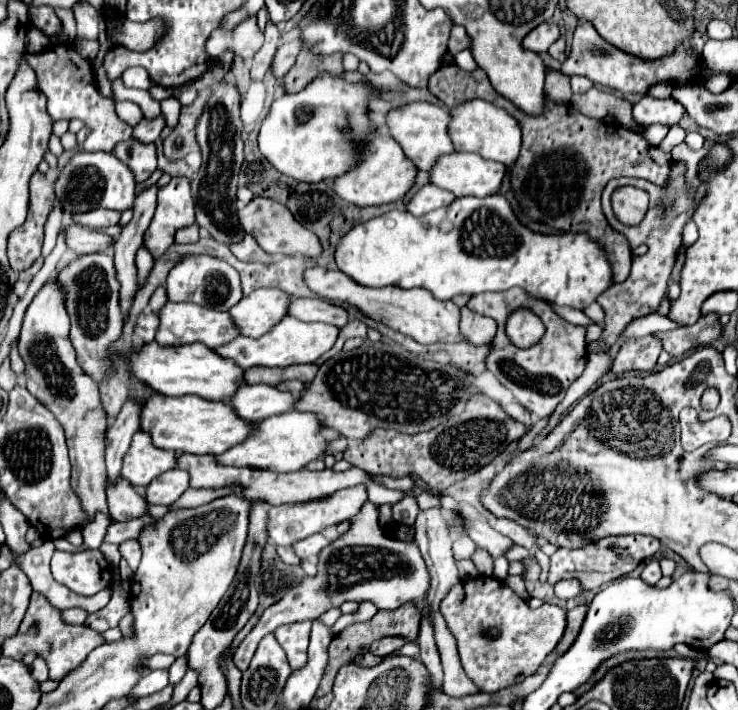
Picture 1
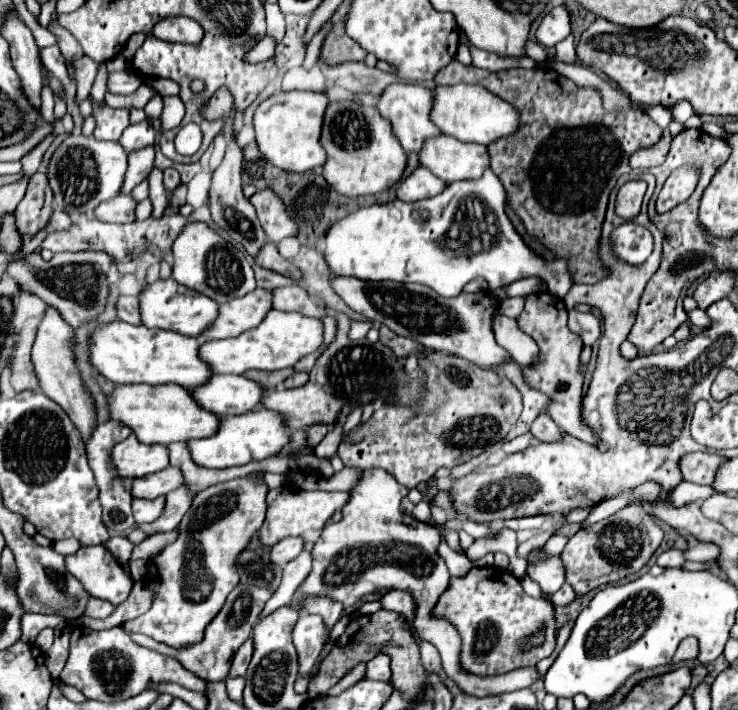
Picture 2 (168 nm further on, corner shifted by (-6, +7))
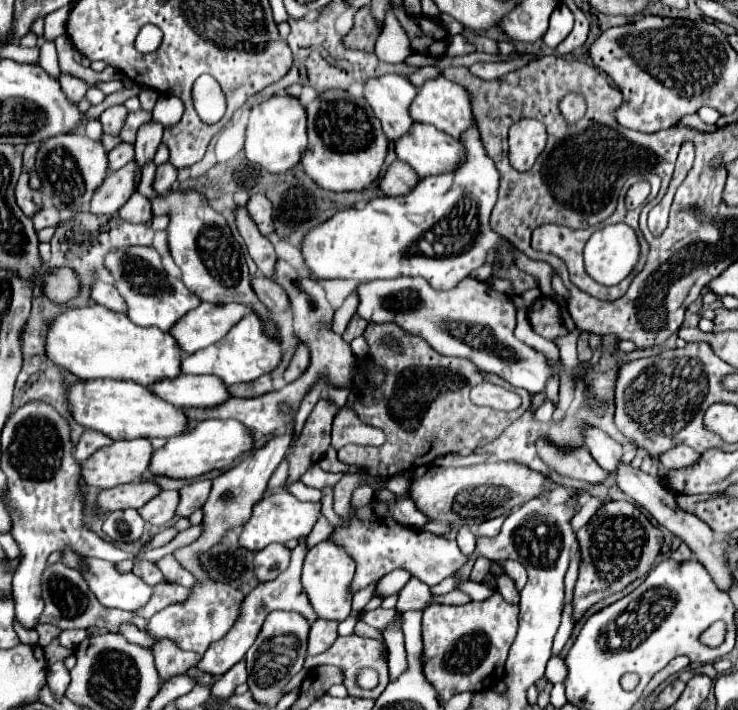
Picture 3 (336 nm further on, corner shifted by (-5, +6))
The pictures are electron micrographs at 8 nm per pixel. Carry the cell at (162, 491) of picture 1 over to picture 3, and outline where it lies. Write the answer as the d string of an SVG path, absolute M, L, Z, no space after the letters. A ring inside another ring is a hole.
M140 481L140 483L124 483L98 495L98 513L110 513L116 509L138 509L148 503L152 497L160 493L160 485L156 481Z

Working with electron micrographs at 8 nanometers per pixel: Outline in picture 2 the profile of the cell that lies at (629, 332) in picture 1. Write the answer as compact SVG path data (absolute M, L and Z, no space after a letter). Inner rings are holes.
M693 310L689 312L689 320L695 324L698 329L705 329L711 324L711 320L703 310Z

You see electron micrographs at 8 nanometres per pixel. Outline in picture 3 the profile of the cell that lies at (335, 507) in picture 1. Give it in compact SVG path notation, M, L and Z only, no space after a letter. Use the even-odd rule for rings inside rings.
M276 491L266 495L252 511L250 521L242 527L240 535L240 545L250 551L260 551L270 543L286 543L290 539L300 539L306 537L312 531L312 525L320 517L322 503L304 503L298 501L292 493L288 491Z

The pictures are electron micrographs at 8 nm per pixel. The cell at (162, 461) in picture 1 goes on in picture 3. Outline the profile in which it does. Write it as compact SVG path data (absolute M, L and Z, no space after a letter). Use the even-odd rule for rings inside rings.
M148 439L114 441L90 459L82 461L82 477L88 485L110 489L144 477L154 449Z

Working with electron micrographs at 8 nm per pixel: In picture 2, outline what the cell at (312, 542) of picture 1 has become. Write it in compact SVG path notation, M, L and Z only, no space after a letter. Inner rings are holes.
M285 538L271 546L271 562L283 566L303 550L303 538Z

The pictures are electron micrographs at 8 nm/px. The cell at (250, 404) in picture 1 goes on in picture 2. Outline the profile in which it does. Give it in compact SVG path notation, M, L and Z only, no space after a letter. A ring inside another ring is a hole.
M213 374L205 384L191 388L193 400L217 416L227 414L245 414L261 406L261 396L265 390L245 378L233 374Z

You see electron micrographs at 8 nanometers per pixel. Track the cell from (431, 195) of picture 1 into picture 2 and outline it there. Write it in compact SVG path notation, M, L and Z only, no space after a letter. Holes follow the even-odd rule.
M417 168L411 176L407 176L405 180L399 182L397 198L403 202L415 202L415 200L423 200L427 196L435 196L443 188L445 188L443 180L439 180L425 168Z

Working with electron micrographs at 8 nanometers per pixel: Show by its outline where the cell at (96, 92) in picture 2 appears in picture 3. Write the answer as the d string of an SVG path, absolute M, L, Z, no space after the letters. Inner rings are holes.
M116 105L116 107L108 107L102 115L100 115L100 123L102 123L102 129L106 133L116 133L116 129L120 129L124 125L124 119L126 119L126 107L124 105Z

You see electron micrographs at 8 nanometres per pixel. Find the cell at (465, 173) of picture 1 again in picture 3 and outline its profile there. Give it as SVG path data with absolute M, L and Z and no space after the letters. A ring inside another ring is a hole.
M414 123L412 129L394 143L394 147L396 147L398 159L406 161L420 177L454 173L466 161L466 149L458 139L442 131L436 131L432 125L424 125L424 123Z

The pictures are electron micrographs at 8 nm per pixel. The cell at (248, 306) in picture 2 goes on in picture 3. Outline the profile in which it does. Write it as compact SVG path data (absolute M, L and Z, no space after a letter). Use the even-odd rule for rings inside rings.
M202 303L200 307L184 315L170 329L170 335L190 355L224 339L228 329L232 329L232 325L236 325L250 311L252 309L248 305L240 303L224 303L224 305Z

